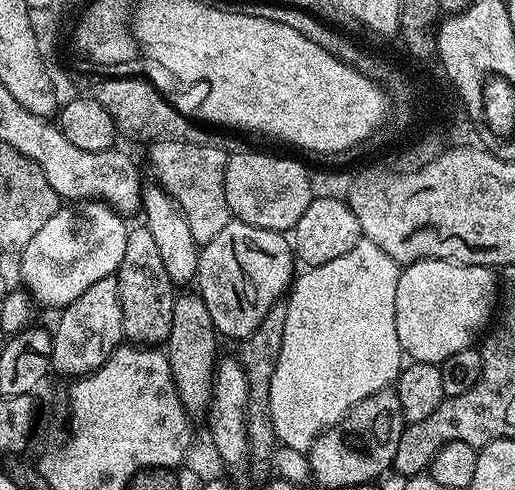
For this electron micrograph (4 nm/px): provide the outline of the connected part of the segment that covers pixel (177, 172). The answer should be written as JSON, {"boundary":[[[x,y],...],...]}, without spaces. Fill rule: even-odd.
{"boundary":[[[157,139],[150,145],[153,146],[149,149],[149,159],[157,175],[156,182],[171,194],[175,203],[179,203],[183,215],[187,215],[187,224],[191,226],[191,236],[197,246],[211,243],[211,239],[215,239],[231,219],[225,190],[230,154],[219,147],[186,141]]]}

